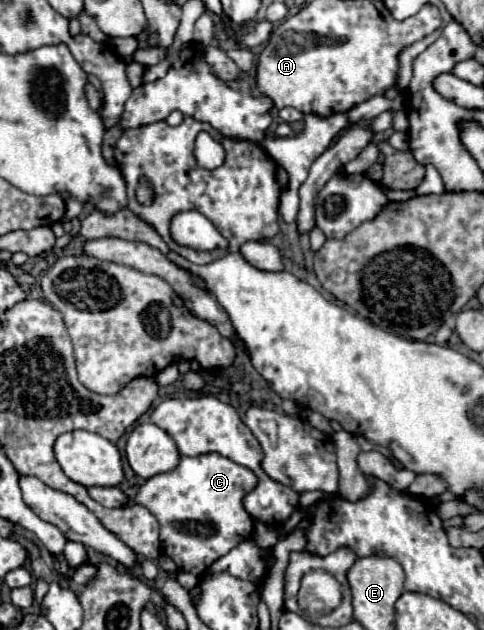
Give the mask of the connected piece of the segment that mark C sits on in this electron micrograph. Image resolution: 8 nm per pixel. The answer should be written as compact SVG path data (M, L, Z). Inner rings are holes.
M200 454L200 456L182 456L178 466L170 472L162 472L152 476L150 480L146 480L138 494L136 494L136 504L146 506L160 522L160 546L162 552L166 556L170 556L176 566L184 572L190 572L194 576L202 576L206 572L206 568L210 568L210 564L214 564L214 560L226 556L226 552L230 552L234 546L238 546L240 542L244 542L254 526L254 520L248 516L248 512L242 506L242 498L244 494L256 486L256 476L240 466L234 464L232 460L220 456L220 454Z

